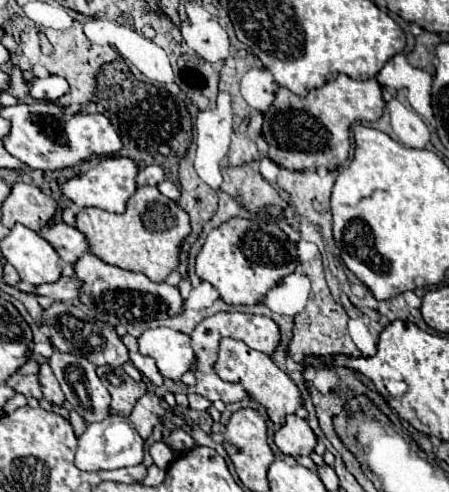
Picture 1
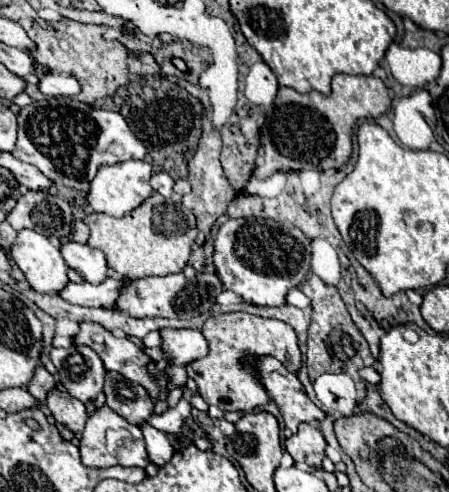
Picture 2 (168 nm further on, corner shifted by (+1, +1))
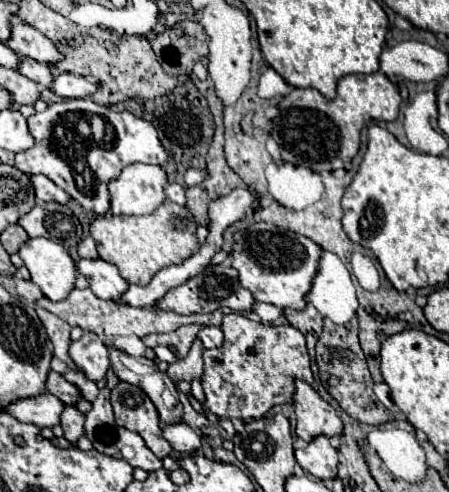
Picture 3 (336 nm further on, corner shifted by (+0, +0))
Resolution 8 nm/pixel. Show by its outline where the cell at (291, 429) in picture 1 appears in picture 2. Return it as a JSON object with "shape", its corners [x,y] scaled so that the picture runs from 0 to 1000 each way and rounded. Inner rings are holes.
{"shape":[[[668,862],[664,882],[646,886],[633,898],[633,911],[659,939],[677,939],[690,951],[713,951],[717,935],[726,931],[726,923],[722,923],[726,894],[722,894],[713,870],[690,866],[690,862]]]}

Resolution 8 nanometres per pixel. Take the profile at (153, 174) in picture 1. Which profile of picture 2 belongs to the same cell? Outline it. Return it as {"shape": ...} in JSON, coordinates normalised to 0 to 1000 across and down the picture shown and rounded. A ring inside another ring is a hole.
{"shape":[[[356,350],[356,354],[343,354],[339,358],[339,366],[334,366],[334,374],[339,374],[339,382],[352,390],[352,394],[361,394],[365,402],[379,402],[383,394],[388,394],[388,366],[374,358],[374,354],[365,354],[365,350]]]}

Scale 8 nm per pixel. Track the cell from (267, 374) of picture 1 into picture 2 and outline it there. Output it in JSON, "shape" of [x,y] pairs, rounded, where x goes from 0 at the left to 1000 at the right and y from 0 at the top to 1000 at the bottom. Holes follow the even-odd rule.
{"shape":[[[588,724],[566,736],[588,789],[619,821],[633,846],[633,862],[650,874],[650,882],[664,878],[664,862],[673,858],[722,854],[726,841],[686,809],[664,764],[655,756],[641,756],[628,736],[619,736],[610,724]]]}

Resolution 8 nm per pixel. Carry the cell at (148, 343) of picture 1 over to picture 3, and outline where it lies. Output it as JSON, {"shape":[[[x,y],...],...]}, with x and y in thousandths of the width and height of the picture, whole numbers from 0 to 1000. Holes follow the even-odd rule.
{"shape":[[[448,665],[448,673],[439,677],[439,689],[452,697],[452,709],[470,709],[497,697],[497,677],[488,665]]]}

